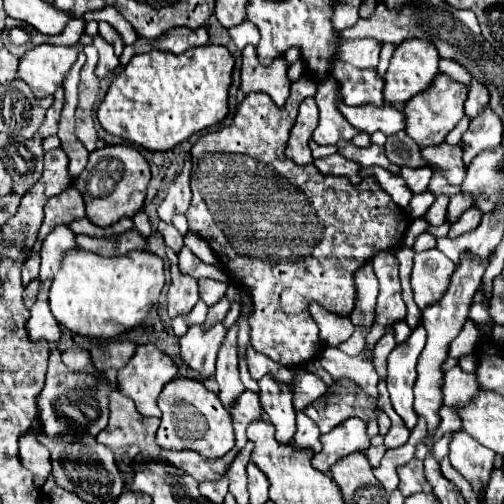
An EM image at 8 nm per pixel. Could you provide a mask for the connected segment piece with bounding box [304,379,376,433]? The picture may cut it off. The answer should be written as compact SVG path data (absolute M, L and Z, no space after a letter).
M338 379L336 385L330 387L330 393L306 407L304 413L320 427L320 433L328 433L348 417L376 419L372 407L374 401L366 397L356 383Z

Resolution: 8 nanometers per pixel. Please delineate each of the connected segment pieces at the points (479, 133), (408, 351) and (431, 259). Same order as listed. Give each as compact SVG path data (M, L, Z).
M486 105L486 111L482 111L478 117L470 121L470 129L462 137L464 163L470 165L472 157L476 157L484 149L498 147L500 141L502 141L502 121L490 109L490 105Z
M418 325L416 329L412 329L410 339L388 355L386 387L392 399L394 411L402 417L404 425L410 431L414 429L418 421L418 415L412 407L412 401L414 401L412 387L416 381L416 363L424 349L424 343L426 343L426 331L422 325Z
M438 249L416 253L412 269L412 289L414 301L420 309L434 305L434 301L442 297L442 289L446 289L446 281L450 281L452 271L454 263Z

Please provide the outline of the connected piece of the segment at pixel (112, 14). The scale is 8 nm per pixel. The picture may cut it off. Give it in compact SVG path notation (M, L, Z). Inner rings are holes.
M104 7L104 9L98 9L98 11L88 11L84 15L84 19L86 21L106 21L106 23L110 23L122 35L126 45L132 45L138 39L138 33L134 31L134 27L114 7Z

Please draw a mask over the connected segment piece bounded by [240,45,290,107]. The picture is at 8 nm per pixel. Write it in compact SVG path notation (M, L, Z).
M246 45L242 51L242 85L240 89L244 93L262 91L272 97L272 101L282 107L288 99L288 61L284 57L278 57L278 61L272 61L270 65L262 65L256 57L254 45Z

